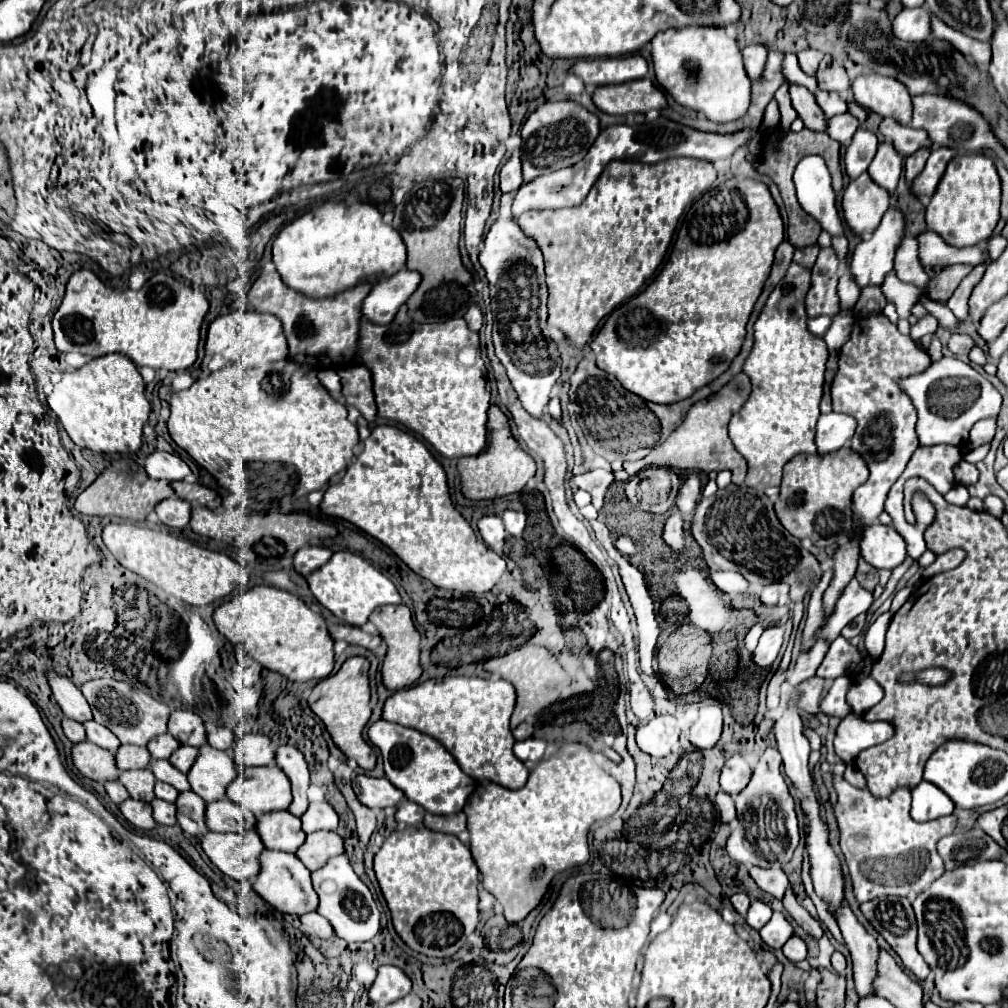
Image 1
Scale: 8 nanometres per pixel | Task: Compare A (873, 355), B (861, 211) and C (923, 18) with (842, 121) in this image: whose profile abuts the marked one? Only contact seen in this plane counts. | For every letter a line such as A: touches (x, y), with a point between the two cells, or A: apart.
A: apart
B: apart
C: apart

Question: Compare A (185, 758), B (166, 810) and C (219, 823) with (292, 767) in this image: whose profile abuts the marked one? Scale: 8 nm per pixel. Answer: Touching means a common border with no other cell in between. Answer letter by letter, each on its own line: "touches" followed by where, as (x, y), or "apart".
A: apart
B: apart
C: apart

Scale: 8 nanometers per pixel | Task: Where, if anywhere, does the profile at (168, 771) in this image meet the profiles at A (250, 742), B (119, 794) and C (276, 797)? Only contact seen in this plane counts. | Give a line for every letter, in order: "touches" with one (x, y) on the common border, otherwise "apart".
A: apart
B: apart
C: apart

